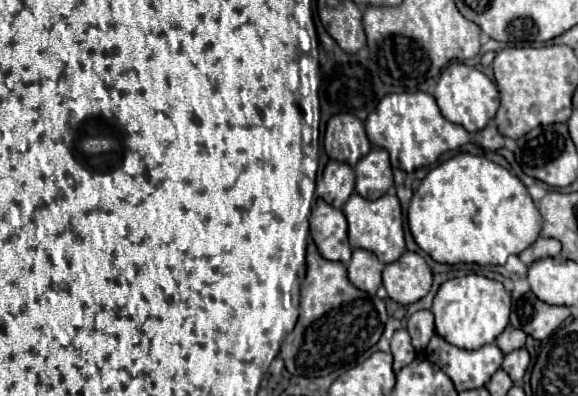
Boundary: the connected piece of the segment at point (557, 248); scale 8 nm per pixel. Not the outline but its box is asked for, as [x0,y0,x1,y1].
[519,236,561,264]

